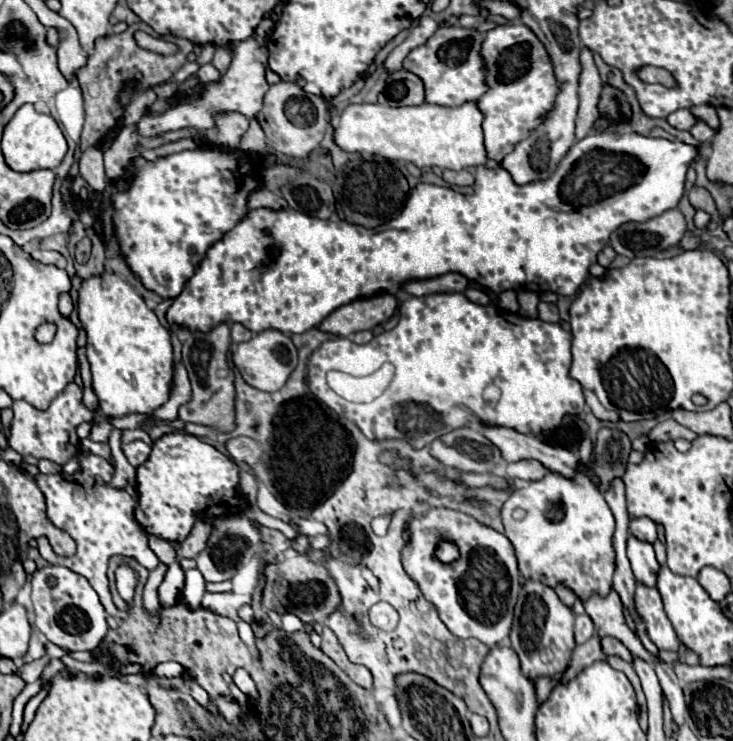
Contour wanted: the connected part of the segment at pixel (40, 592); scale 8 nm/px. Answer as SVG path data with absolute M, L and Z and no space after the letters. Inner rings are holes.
M44 566L32 574L32 604L34 604L34 624L44 636L56 646L78 652L78 650L96 650L106 632L106 612L100 604L98 594L90 586L90 582L68 570L66 566Z

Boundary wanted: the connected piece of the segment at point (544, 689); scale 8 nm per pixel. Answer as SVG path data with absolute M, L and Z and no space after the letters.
M538 678L538 680L536 680L538 702L544 702L544 700L550 696L550 692L552 692L554 686L556 686L556 680L554 680L554 678Z

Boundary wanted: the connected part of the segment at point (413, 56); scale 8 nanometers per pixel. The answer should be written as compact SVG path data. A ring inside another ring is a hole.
M442 26L426 44L414 48L406 56L404 68L422 78L428 104L454 108L476 102L486 92L486 80L482 80L482 56L478 56L482 36L484 34L474 28Z

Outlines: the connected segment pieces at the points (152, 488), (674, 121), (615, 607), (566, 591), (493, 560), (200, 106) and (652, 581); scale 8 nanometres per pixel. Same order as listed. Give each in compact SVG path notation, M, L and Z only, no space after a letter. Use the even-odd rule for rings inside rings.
M166 434L154 442L152 454L138 468L138 508L136 520L150 532L170 542L182 542L196 520L196 514L206 510L206 516L222 516L232 510L242 510L246 504L238 498L238 466L210 444L200 442L190 434Z
M678 109L667 117L668 123L679 130L690 130L696 123L695 116L689 109Z
M610 590L606 596L598 596L592 594L586 602L584 602L586 614L594 620L594 624L598 626L598 634L600 636L614 636L618 638L634 656L642 658L648 664L656 664L656 656L652 652L648 652L644 648L644 644L636 638L636 634L626 626L624 616L622 616L622 602L620 596Z
M558 582L558 584L554 586L554 590L558 592L558 596L560 596L560 600L562 600L564 604L570 604L570 606L572 606L572 604L576 602L576 594L574 594L568 586L564 586L562 582Z
M426 514L422 518L414 518L408 524L410 538L402 548L402 566L406 574L418 584L420 592L428 602L434 604L440 620L444 626L458 638L476 638L486 646L500 644L502 640L508 638L510 628L512 628L512 614L516 606L516 598L520 592L520 570L516 564L516 554L512 542L492 526L486 526L478 522L476 518L468 514ZM442 540L454 542L458 546L460 556L452 560L450 564L442 564L436 558L436 548Z
M252 34L248 40L232 44L232 62L228 66L228 72L220 82L210 84L206 92L202 94L200 100L190 102L190 104L176 104L172 110L166 114L154 116L146 114L138 122L138 132L144 136L154 136L154 134L164 134L168 130L180 130L180 128L200 128L200 130L210 130L214 128L214 114L216 112L240 112L246 118L254 118L260 108L262 108L262 96L266 94L266 88L270 86L266 82L266 70L268 70L268 50L264 38L258 34Z
M628 536L628 548L626 548L628 560L632 564L632 572L636 580L642 580L646 586L656 586L656 576L658 576L658 560L654 556L654 548L650 542L638 540L636 536Z

